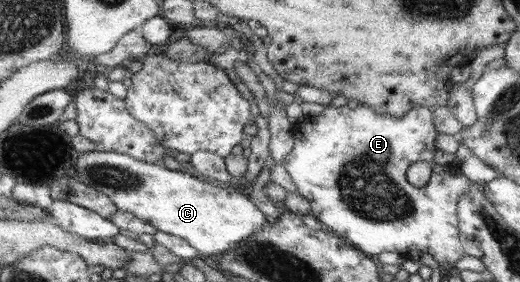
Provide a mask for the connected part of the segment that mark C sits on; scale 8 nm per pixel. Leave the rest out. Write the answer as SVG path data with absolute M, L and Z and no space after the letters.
M101 149L82 153L77 158L74 168L78 180L109 196L119 211L134 214L146 223L152 224L158 231L185 238L199 250L203 258L221 255L241 245L245 238L252 237L271 222L271 219L254 204L247 191L238 193L232 189L222 189L184 171L170 170L158 163L144 162L126 154Z

